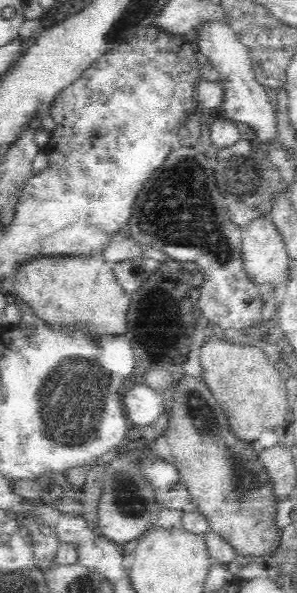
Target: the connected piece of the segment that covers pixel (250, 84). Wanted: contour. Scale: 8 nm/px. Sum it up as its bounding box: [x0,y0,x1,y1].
[197,20,279,150]

